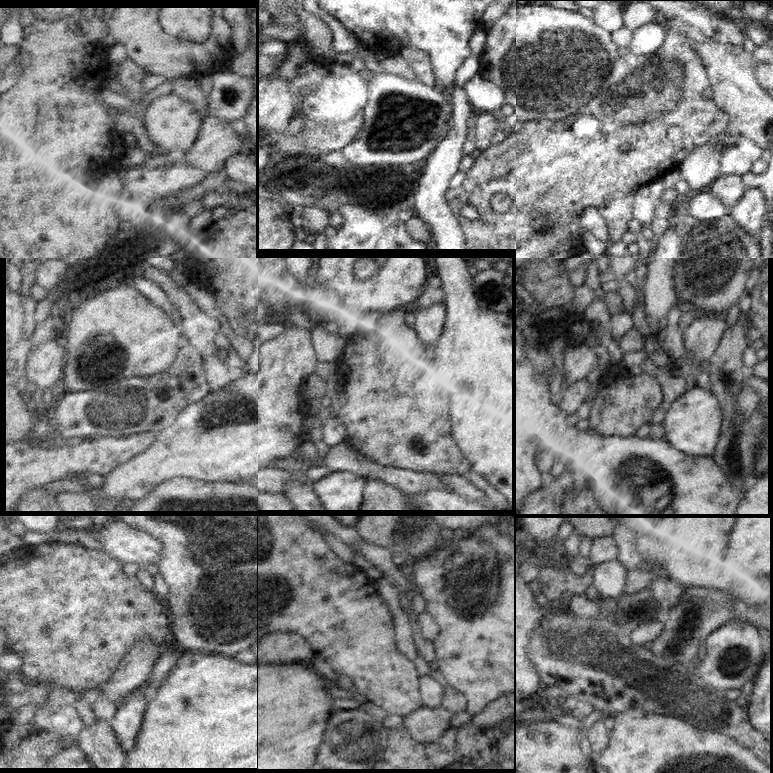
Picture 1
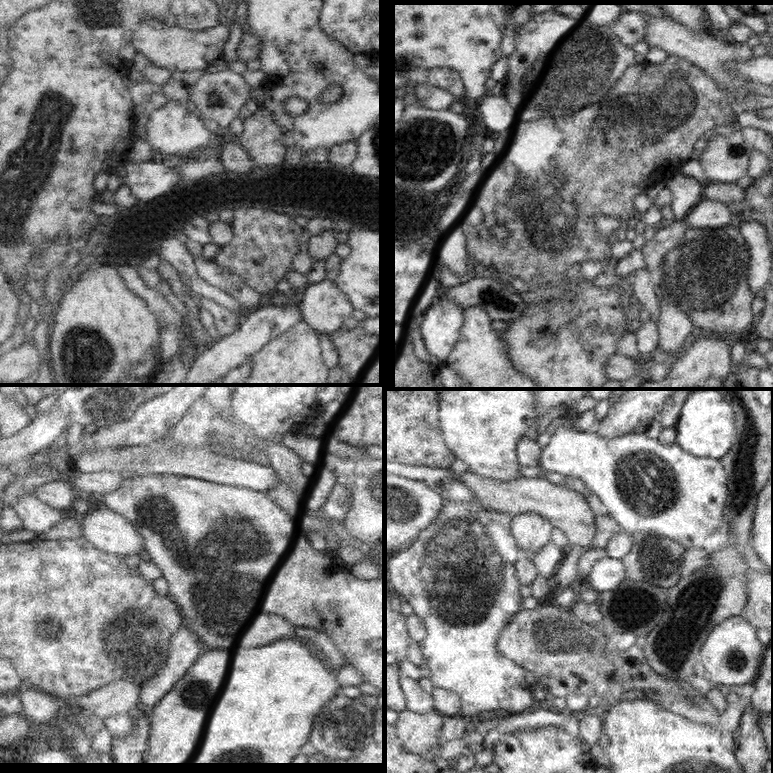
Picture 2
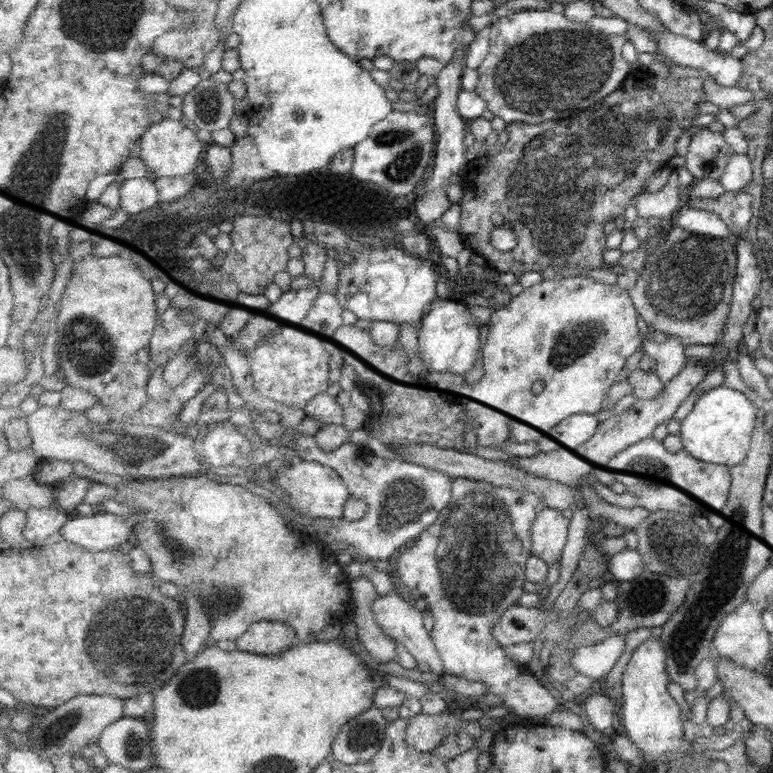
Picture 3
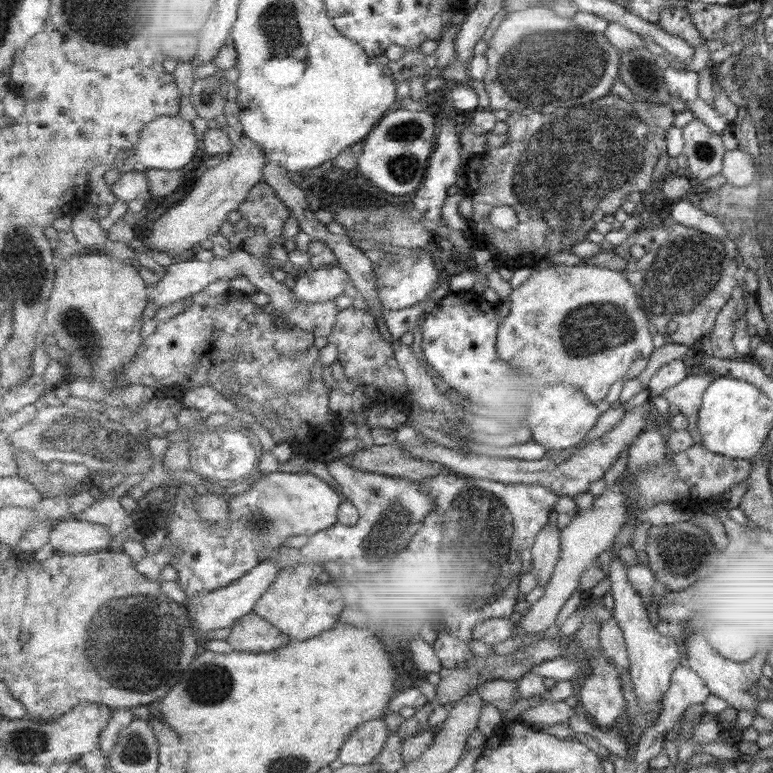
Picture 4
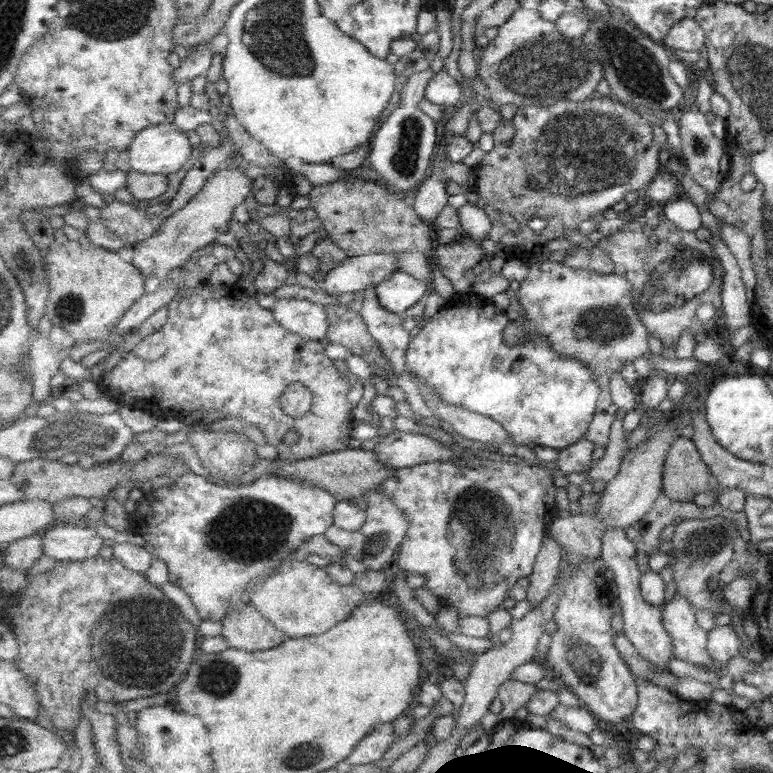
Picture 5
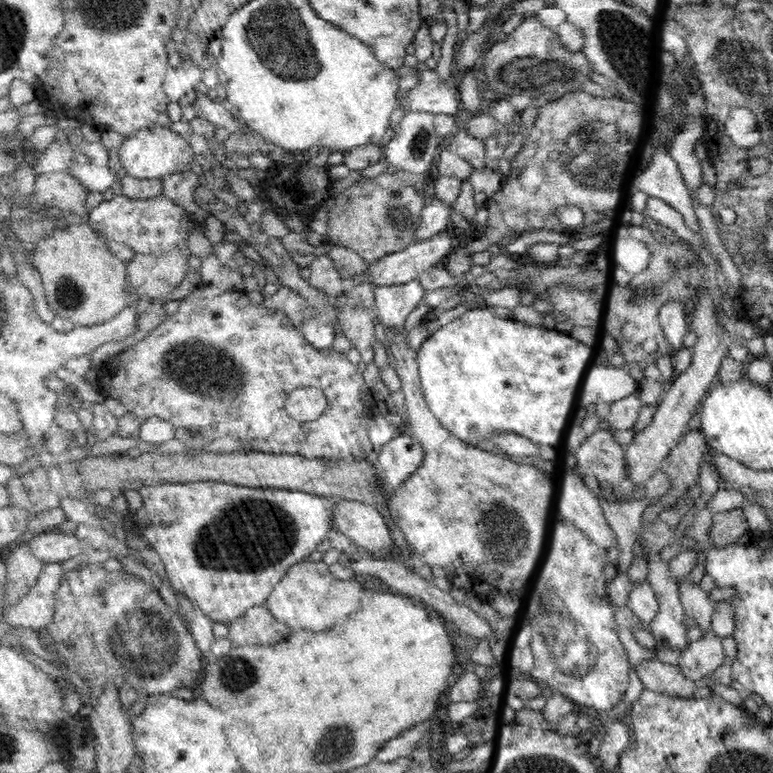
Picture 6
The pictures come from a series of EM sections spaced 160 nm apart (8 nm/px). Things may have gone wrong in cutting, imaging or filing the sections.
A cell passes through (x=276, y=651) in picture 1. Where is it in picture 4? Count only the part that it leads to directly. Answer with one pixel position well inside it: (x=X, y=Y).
(x=253, y=634)

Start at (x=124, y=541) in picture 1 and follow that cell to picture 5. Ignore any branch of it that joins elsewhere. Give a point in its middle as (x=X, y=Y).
(x=68, y=543)

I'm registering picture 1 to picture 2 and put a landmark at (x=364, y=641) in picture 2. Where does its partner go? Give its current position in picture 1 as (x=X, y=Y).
(x=382, y=655)

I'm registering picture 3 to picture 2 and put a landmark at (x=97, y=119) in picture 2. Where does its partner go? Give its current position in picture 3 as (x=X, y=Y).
(x=96, y=131)

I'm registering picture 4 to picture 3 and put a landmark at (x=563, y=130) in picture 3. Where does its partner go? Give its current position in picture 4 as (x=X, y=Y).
(x=565, y=126)

